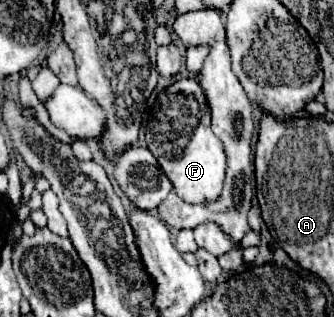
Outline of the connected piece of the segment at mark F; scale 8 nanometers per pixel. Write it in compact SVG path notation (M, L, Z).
M180 79L156 97L146 123L146 141L172 181L174 191L186 203L208 203L218 199L224 183L226 153L222 141L210 129L210 105L196 79Z

